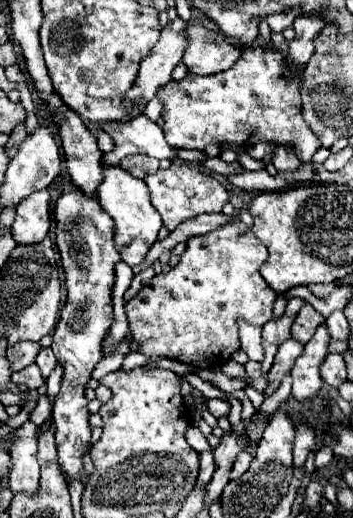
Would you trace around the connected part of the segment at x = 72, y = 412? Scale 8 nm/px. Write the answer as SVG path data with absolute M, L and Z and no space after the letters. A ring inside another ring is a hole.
M73 183L63 185L63 193L55 201L53 219L53 239L61 255L61 267L65 271L67 287L67 303L61 309L61 317L55 327L51 345L57 361L63 365L65 371L61 391L57 393L53 405L53 423L57 427L57 463L65 475L65 481L73 483L87 481L87 473L83 469L83 455L89 449L91 427L85 399L85 383L91 379L91 371L97 361L103 359L101 341L105 339L113 323L111 291L115 283L115 263L119 263L121 257L113 243L115 221L101 209L97 197L87 197L85 193L79 193Z

